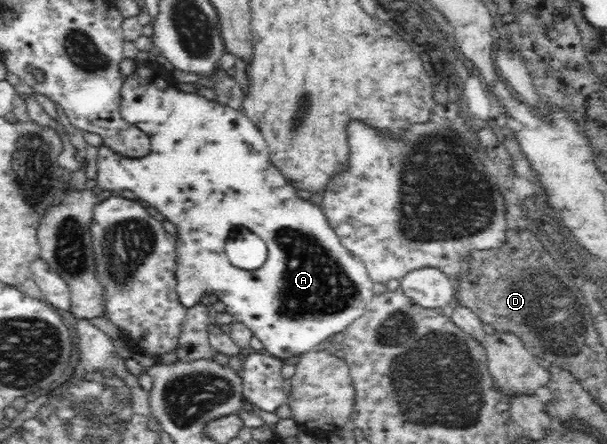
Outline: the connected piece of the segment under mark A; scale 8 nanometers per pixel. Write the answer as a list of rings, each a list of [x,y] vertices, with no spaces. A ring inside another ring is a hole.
[[[135,60],[135,68],[128,76],[124,77],[122,85],[122,101],[120,103],[119,113],[124,121],[131,125],[135,125],[141,132],[145,133],[150,140],[151,151],[142,158],[128,158],[121,156],[121,154],[113,152],[111,148],[101,145],[98,148],[96,158],[96,181],[99,187],[108,191],[129,191],[133,192],[137,201],[143,200],[149,206],[155,208],[165,220],[173,223],[175,227],[175,252],[177,252],[177,261],[175,261],[175,291],[178,293],[180,303],[185,308],[197,305],[203,296],[215,294],[219,301],[225,305],[225,311],[235,317],[236,321],[244,323],[256,337],[267,353],[271,356],[281,360],[293,357],[293,355],[300,356],[307,353],[311,347],[319,345],[321,341],[331,338],[343,331],[349,324],[354,323],[358,317],[361,317],[368,305],[375,295],[373,291],[374,281],[371,281],[367,268],[357,259],[344,245],[341,243],[339,236],[336,235],[334,229],[330,227],[327,216],[323,213],[321,207],[312,203],[309,199],[302,198],[301,195],[295,192],[291,185],[287,185],[287,178],[271,163],[270,153],[264,141],[263,135],[259,133],[259,129],[248,119],[244,112],[239,109],[229,108],[217,101],[210,101],[206,97],[202,97],[197,93],[192,94],[179,90],[176,85],[165,81],[163,75],[159,77],[152,77],[152,70],[150,63],[140,65]],[[249,231],[258,235],[265,243],[268,249],[268,255],[265,263],[259,269],[247,271],[246,269],[239,269],[234,267],[228,261],[226,254],[227,240],[238,232]]]

